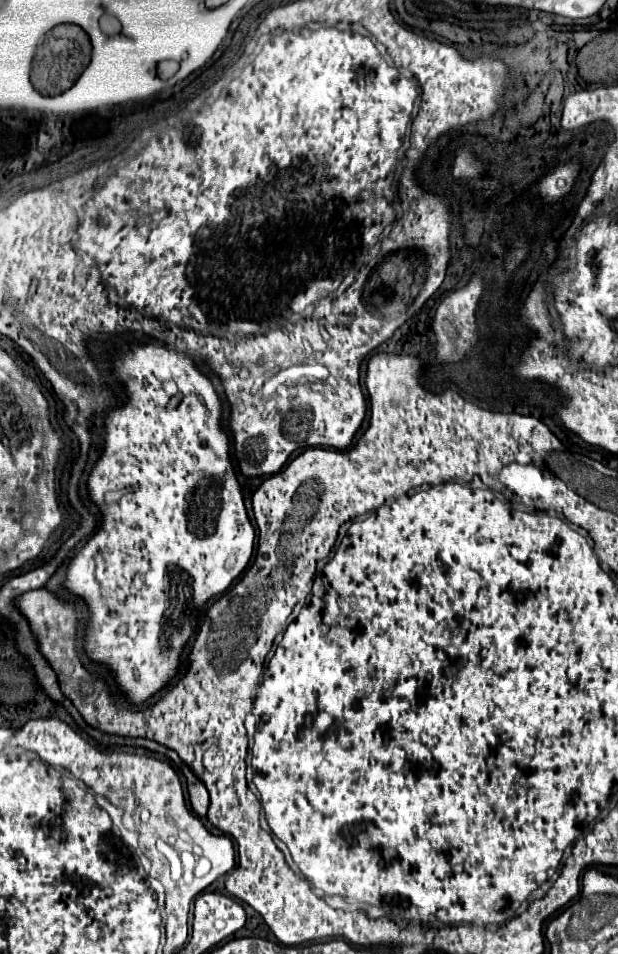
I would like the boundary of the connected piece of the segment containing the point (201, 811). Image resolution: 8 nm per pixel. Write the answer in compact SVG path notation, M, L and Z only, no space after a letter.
M171 755L171 761L181 769L181 773L185 775L187 779L187 791L189 791L189 803L193 807L193 811L199 815L199 817L205 817L207 815L207 809L209 809L209 793L205 789L205 785L195 777L195 773L179 759L179 755Z

